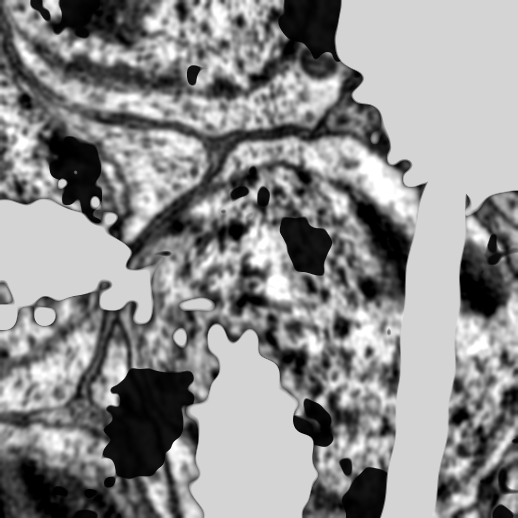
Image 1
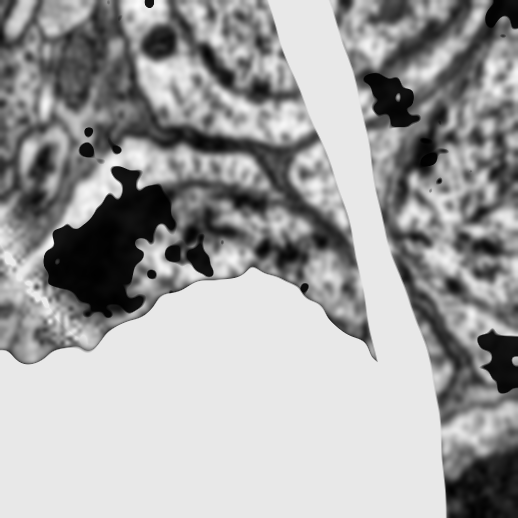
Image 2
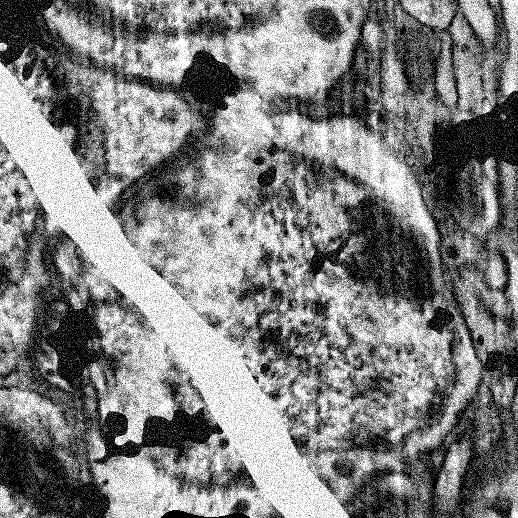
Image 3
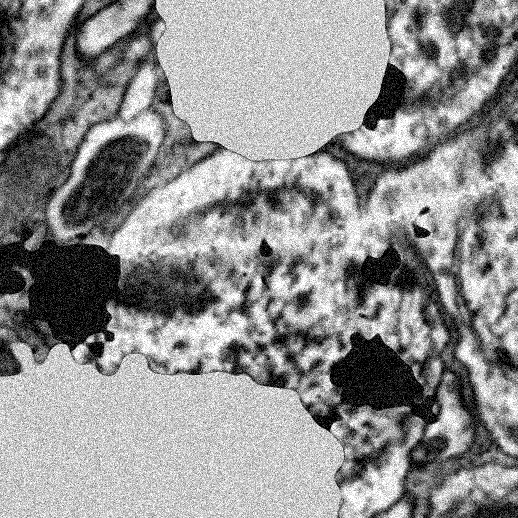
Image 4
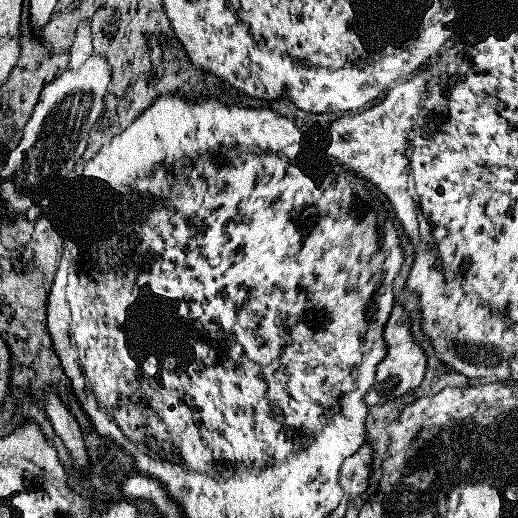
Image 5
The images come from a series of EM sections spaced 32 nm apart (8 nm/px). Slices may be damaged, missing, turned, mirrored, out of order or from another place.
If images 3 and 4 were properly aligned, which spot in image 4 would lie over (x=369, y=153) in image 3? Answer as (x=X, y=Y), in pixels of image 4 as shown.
(x=196, y=179)

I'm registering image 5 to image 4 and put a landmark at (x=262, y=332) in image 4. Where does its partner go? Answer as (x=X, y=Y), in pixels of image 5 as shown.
(x=205, y=285)

